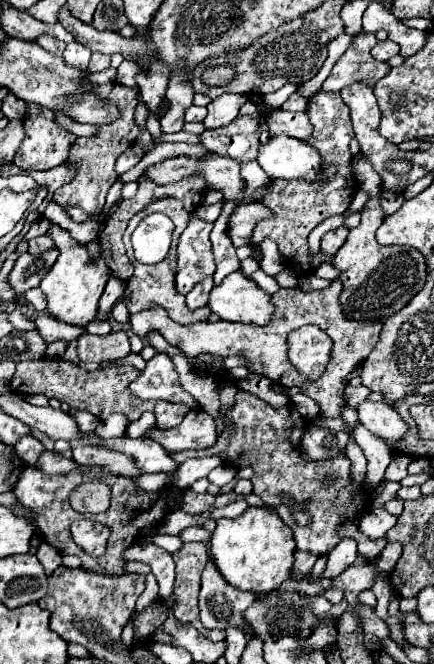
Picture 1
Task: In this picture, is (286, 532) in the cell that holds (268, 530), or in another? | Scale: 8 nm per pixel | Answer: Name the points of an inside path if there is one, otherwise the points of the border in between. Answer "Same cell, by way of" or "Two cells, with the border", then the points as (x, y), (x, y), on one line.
Same cell, by way of (277, 535)

